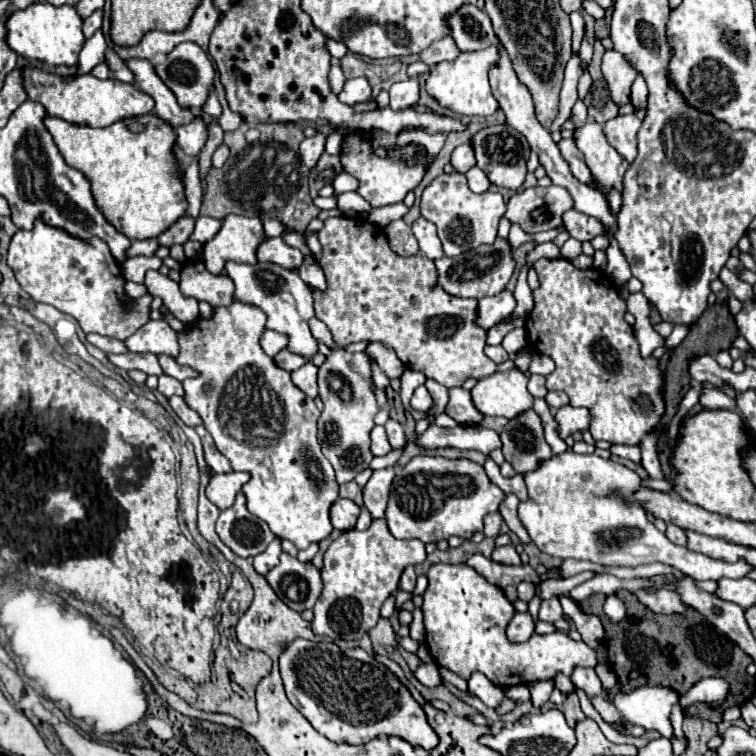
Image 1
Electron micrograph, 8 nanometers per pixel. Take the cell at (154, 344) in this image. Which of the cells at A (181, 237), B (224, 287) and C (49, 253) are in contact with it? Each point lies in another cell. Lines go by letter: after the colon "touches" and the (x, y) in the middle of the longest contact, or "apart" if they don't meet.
A: apart
B: apart
C: touches (136, 330)

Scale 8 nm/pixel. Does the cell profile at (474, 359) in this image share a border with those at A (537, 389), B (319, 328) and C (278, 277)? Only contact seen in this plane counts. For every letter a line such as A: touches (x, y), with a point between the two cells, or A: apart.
A: apart
B: touches (329, 330)
C: touches (313, 299)

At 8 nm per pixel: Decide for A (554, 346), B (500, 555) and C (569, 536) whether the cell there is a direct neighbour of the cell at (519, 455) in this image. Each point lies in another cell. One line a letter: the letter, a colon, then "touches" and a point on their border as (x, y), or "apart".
A: apart
B: apart
C: touches (532, 470)

